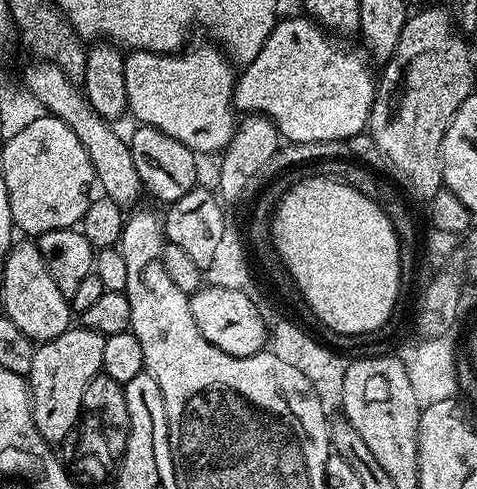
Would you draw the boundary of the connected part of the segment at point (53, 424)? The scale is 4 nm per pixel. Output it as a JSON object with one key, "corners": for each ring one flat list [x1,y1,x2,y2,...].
{"corners":[[73,325,62,336,54,336,48,342,41,342,33,352,33,364,26,375,32,392,32,415,38,432,50,444,57,444,68,433,77,429,76,421,84,410,86,384,94,380,104,369,102,350,105,335,89,330,83,325]]}

